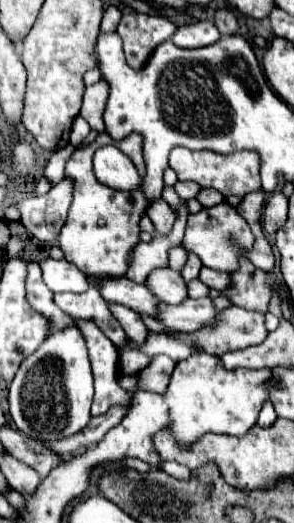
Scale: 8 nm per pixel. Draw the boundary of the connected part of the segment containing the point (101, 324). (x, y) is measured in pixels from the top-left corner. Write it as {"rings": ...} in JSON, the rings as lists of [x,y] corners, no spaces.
{"rings":[[[90,286],[86,294],[54,294],[54,302],[58,304],[58,308],[62,308],[66,314],[74,318],[92,320],[112,342],[126,342],[122,326],[110,316],[106,300],[98,292],[94,292],[94,286]]]}

